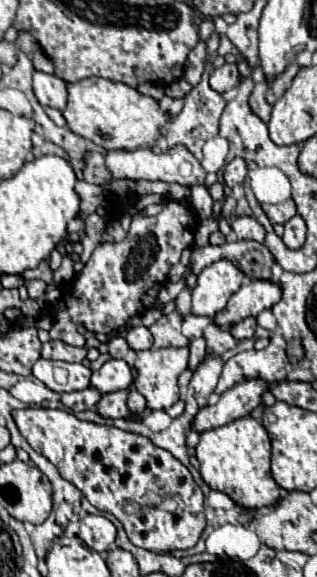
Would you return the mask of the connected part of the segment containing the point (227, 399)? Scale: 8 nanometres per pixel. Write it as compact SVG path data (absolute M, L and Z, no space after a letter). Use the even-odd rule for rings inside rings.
M249 379L233 389L225 391L215 405L203 407L193 417L193 429L197 433L203 433L207 429L223 427L239 417L249 415L257 405L261 405L261 393L269 389L269 383L263 383L261 379Z

